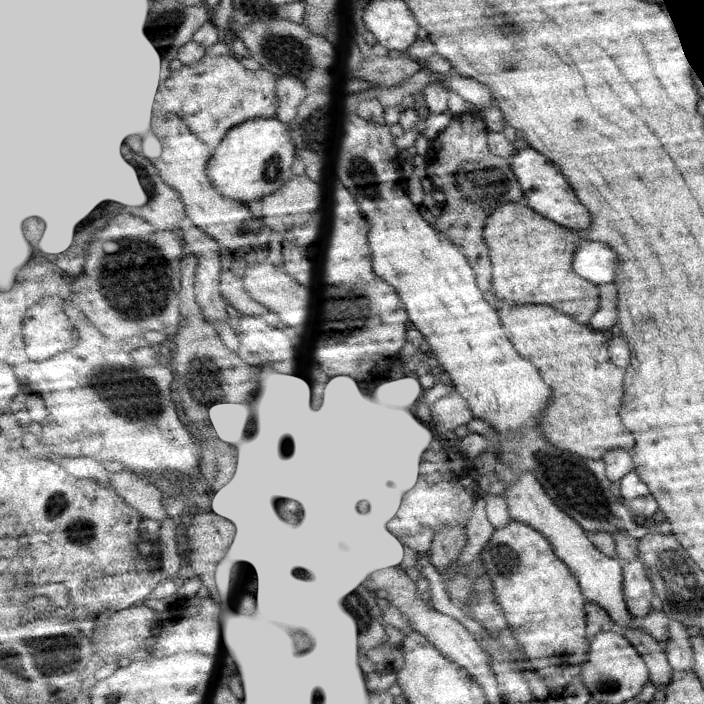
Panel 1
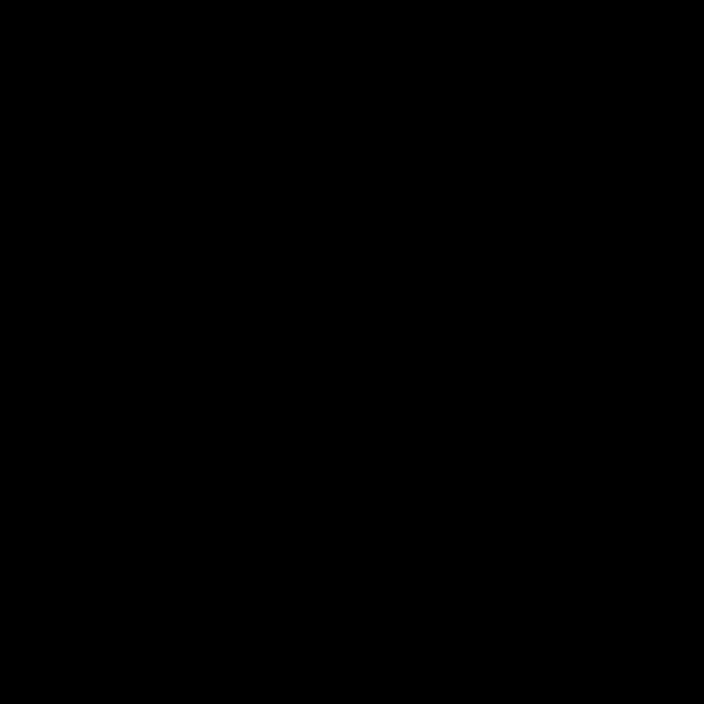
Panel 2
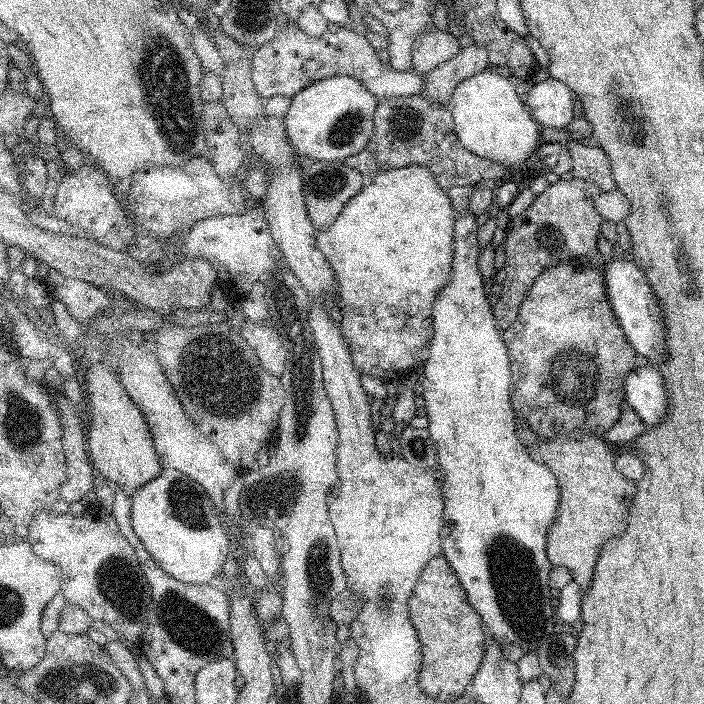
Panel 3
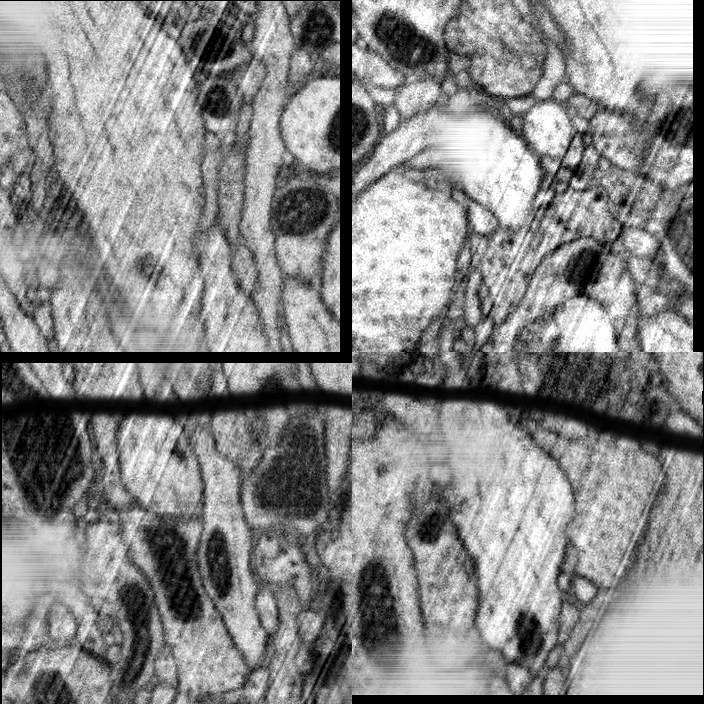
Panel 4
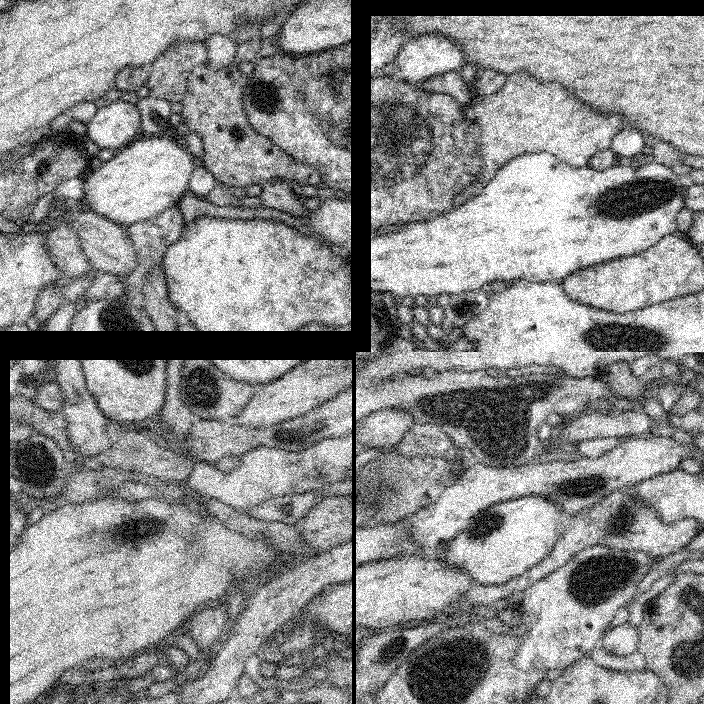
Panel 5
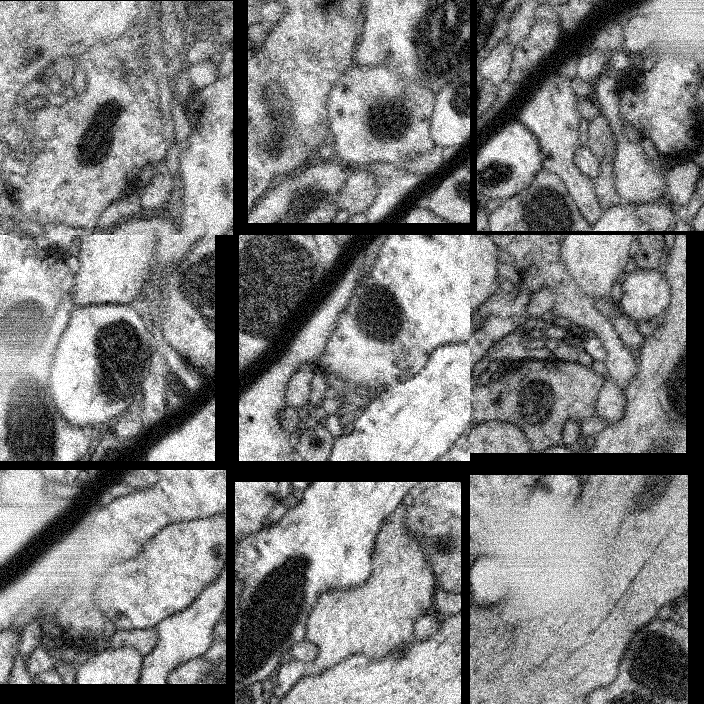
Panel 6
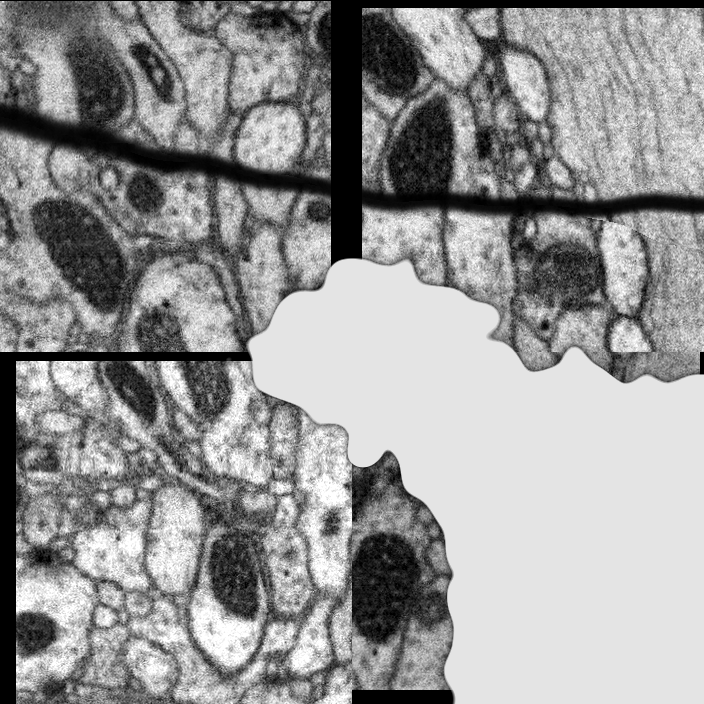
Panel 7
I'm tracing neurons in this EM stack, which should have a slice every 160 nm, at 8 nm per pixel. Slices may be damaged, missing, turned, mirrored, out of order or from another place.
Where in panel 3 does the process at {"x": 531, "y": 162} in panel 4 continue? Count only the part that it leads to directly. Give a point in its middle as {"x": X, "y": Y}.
{"x": 491, "y": 120}

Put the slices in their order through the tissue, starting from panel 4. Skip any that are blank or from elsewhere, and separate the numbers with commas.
4, 5, 3, 6, 1, 7

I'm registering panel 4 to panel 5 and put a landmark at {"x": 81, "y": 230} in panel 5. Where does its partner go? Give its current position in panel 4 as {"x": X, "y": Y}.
{"x": 439, "y": 90}

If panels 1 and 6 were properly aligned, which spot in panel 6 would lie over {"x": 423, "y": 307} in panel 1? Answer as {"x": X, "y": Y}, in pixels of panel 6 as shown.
{"x": 410, "y": 400}

